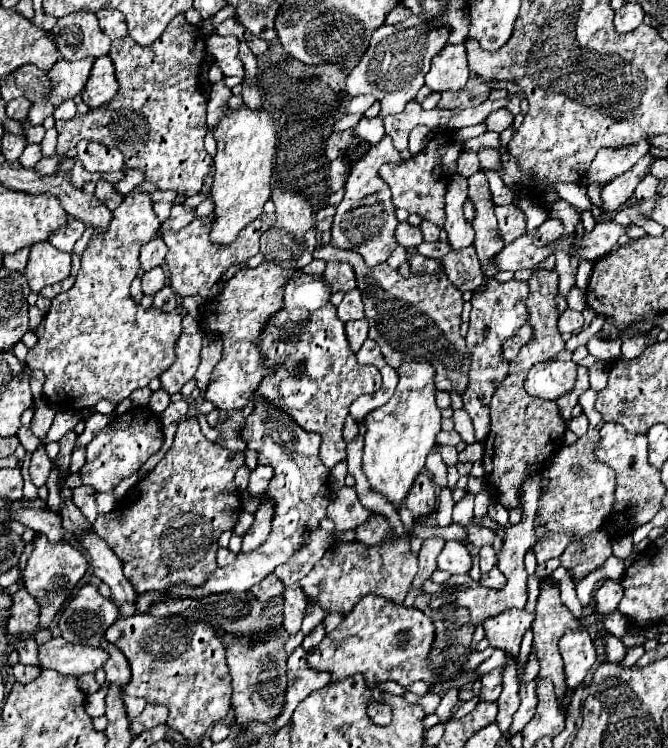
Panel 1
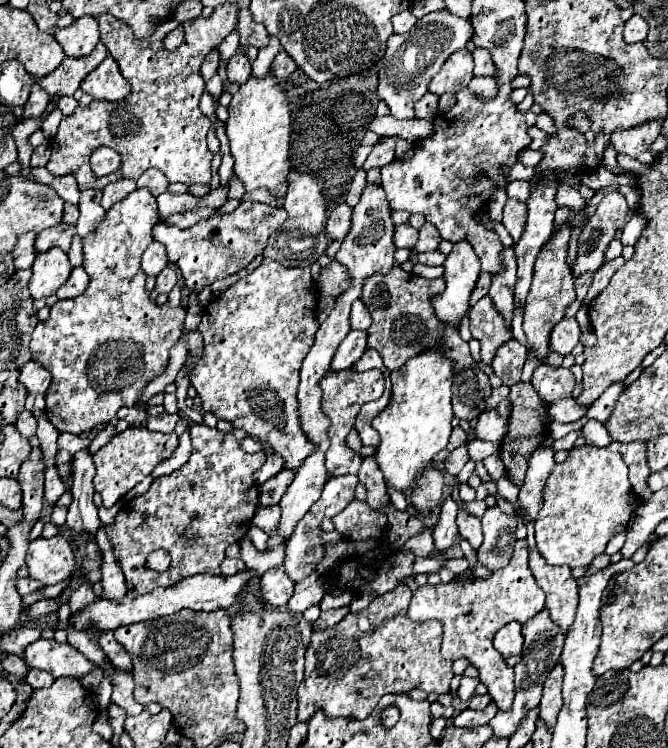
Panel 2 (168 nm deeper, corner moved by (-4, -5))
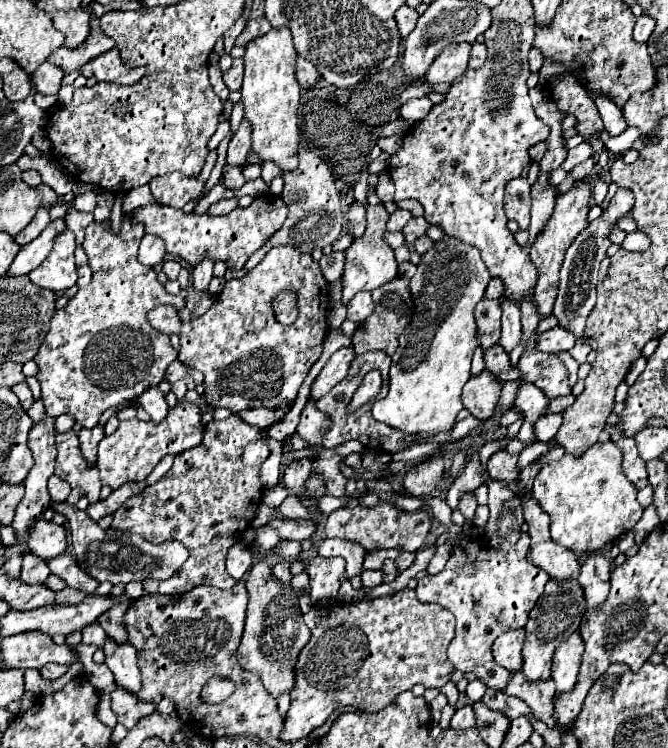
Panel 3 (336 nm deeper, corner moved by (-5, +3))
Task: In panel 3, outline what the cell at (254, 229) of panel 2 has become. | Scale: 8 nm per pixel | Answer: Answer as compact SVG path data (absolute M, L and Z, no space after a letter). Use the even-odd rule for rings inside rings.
M263 194L253 200L247 208L235 208L233 212L225 216L209 216L209 214L185 214L183 210L161 206L161 204L149 204L143 208L133 210L131 220L145 224L147 234L161 236L165 240L165 248L169 254L175 254L183 258L185 262L199 264L201 260L223 260L229 270L243 268L249 256L273 234L281 228L281 224L287 218L287 206L279 196Z

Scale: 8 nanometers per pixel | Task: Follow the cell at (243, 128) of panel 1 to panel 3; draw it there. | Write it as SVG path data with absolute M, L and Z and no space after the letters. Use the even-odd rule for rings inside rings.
M287 28L271 30L245 46L245 78L241 86L241 104L245 106L245 120L251 124L251 152L265 162L275 162L283 172L297 168L297 108L299 108L299 82L295 78L295 46Z

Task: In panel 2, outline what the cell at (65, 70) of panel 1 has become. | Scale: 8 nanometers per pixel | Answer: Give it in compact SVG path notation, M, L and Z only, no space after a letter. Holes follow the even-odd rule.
M102 42L96 44L94 52L88 54L88 56L82 56L82 58L64 58L62 64L46 74L44 78L40 78L40 86L50 92L50 96L72 96L78 88L80 88L80 82L108 56L108 50Z

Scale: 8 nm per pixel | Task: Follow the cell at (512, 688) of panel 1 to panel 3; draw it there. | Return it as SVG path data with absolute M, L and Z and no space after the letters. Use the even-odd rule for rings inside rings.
M522 533L515 548L511 548L509 552L491 552L491 548L483 544L483 540L467 536L455 544L447 566L439 574L427 574L419 578L415 590L419 600L445 606L455 614L457 628L455 638L447 648L447 656L457 670L473 672L487 684L487 688L503 690L513 678L513 672L507 672L507 668L495 664L491 652L493 640L511 626L525 626L531 608L543 594L543 588L549 580L547 572L527 562L530 542L531 536Z

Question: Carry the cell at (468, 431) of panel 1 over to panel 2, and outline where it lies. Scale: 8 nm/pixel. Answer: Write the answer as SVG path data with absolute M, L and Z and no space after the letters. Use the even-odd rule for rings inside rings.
M499 452L485 458L483 460L483 464L487 469L489 475L494 479L497 480L503 475L505 475L505 467L503 462L500 458Z

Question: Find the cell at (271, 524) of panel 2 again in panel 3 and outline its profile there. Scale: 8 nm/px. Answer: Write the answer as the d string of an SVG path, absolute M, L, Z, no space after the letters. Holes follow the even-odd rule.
M272 518L269 520L269 526L274 528L281 539L285 540L307 540L312 538L316 532L316 525L311 520Z

